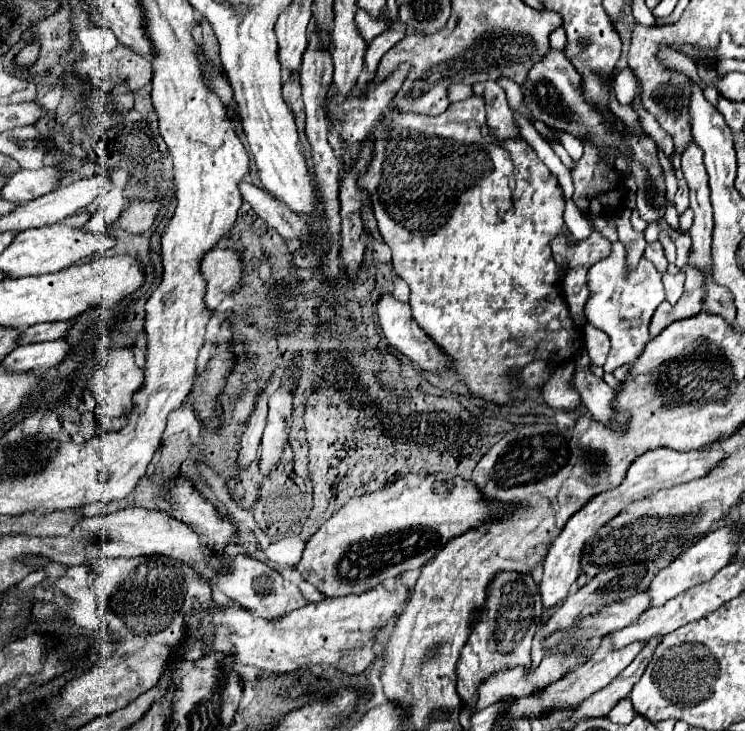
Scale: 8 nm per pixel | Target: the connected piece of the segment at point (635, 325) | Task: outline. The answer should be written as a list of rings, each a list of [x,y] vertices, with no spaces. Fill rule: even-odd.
[[[617,241],[613,243],[611,255],[589,269],[587,289],[589,289],[589,299],[585,303],[585,317],[593,327],[599,327],[611,339],[609,357],[603,369],[611,373],[619,365],[631,365],[641,355],[645,343],[651,339],[647,325],[657,305],[665,299],[661,273],[655,269],[651,261],[643,257],[639,267],[631,275],[625,275],[625,247]]]

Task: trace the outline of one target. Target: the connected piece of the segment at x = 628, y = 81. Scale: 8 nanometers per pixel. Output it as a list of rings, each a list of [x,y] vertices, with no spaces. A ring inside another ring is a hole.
[[[630,67],[621,71],[613,82],[615,97],[621,105],[630,104],[637,92],[637,82]]]

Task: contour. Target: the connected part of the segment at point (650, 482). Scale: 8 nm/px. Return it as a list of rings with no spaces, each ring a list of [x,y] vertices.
[[[657,449],[657,451],[647,451],[645,455],[637,457],[629,465],[629,471],[627,471],[625,479],[621,481],[621,485],[617,485],[613,491],[595,495],[591,499],[591,503],[585,503],[585,507],[581,507],[581,511],[577,511],[567,521],[561,535],[553,541],[553,545],[545,557],[545,563],[543,563],[545,573],[543,573],[543,581],[539,587],[539,593],[543,597],[543,607],[559,605],[569,595],[571,583],[579,577],[581,551],[585,547],[585,541],[591,539],[605,523],[609,523],[609,519],[613,519],[613,515],[619,515],[631,501],[637,501],[645,495],[653,495],[655,491],[669,489],[673,485],[693,481],[693,479],[705,475],[709,471],[709,467],[715,467],[721,461],[721,457],[723,457],[723,453],[715,451],[715,449],[711,449],[711,451],[697,449],[697,451],[685,451],[685,453],[673,451],[673,449]]]

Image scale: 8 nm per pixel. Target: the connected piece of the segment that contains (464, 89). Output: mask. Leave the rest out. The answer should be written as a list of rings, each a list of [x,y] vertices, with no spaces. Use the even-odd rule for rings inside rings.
[[[453,83],[448,89],[448,98],[451,102],[457,102],[469,98],[473,94],[471,87],[463,83]]]

